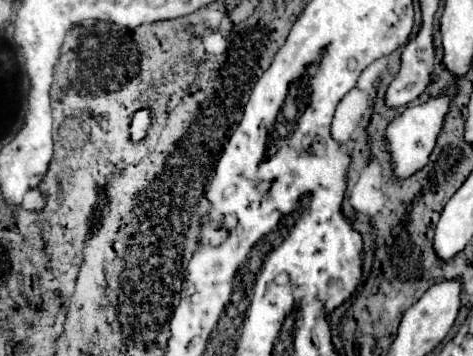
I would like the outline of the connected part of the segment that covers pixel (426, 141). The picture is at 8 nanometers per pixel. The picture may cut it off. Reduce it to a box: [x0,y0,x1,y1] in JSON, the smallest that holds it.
[387,96,447,178]

